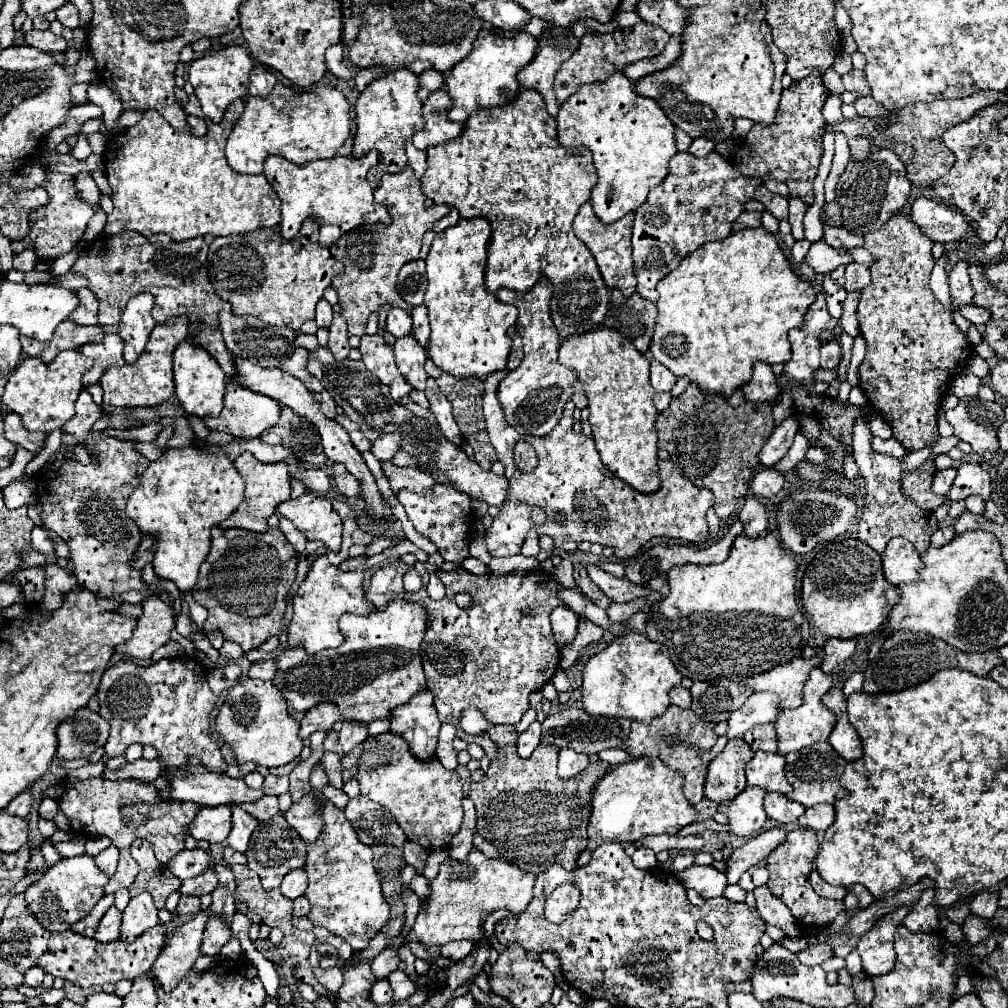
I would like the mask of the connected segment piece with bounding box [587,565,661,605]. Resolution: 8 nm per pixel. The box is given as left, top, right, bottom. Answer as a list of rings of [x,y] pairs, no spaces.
[[[587,565],[587,573],[589,573],[591,581],[597,583],[599,589],[601,589],[607,597],[611,597],[613,601],[617,601],[617,603],[627,603],[627,601],[637,599],[637,597],[647,597],[647,599],[651,599],[649,605],[653,605],[655,601],[661,599],[655,591],[651,591],[651,589],[643,587],[643,585],[635,585],[635,583],[631,583],[631,581],[625,579],[625,577],[617,579],[617,577],[613,577],[611,573],[603,571],[599,565]]]

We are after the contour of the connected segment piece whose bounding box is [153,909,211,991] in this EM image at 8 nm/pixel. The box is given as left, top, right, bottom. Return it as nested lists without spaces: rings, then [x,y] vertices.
[[[203,909],[193,915],[187,923],[175,929],[173,937],[159,953],[153,965],[153,977],[161,983],[165,991],[175,989],[177,983],[187,975],[187,971],[193,969],[201,951],[201,937],[209,917],[211,909]]]

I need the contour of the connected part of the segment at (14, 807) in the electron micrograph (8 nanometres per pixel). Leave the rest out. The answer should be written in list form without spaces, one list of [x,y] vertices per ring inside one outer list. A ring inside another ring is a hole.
[[[27,791],[19,793],[5,809],[9,815],[17,815],[17,817],[27,817],[27,813],[31,811],[31,795]]]

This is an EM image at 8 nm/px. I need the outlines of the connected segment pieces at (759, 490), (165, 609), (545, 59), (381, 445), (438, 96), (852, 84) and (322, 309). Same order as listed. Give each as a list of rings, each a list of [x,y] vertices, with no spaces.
[[[765,467],[753,477],[751,489],[753,489],[755,495],[769,499],[769,497],[777,495],[783,489],[783,485],[785,485],[783,475],[775,467]]]
[[[157,595],[141,603],[143,613],[137,617],[137,627],[123,643],[123,655],[135,659],[149,659],[161,645],[169,641],[169,631],[175,627],[171,607]]]
[[[553,25],[551,29],[545,29],[537,37],[535,57],[531,59],[531,63],[521,67],[521,71],[517,73],[517,81],[523,87],[537,89],[543,95],[543,99],[547,103],[547,111],[553,117],[559,111],[559,103],[557,103],[555,91],[553,91],[553,79],[555,79],[559,65],[573,55],[577,45],[579,45],[579,41],[569,29]]]
[[[383,435],[379,437],[373,445],[371,445],[371,453],[379,459],[379,461],[391,461],[397,451],[399,451],[399,439],[393,439],[393,435]]]
[[[443,89],[433,91],[427,101],[423,101],[425,127],[417,131],[411,141],[417,149],[427,149],[429,145],[439,145],[457,137],[463,131],[463,123],[451,123],[447,119],[447,93]]]
[[[853,69],[853,71],[849,71],[847,75],[843,75],[843,83],[845,83],[845,89],[847,89],[847,91],[857,93],[859,97],[871,95],[871,89],[869,89],[869,85],[867,85],[865,73],[859,71],[859,69]]]
[[[319,299],[319,303],[317,303],[317,317],[315,317],[317,325],[319,327],[325,327],[325,329],[331,327],[331,317],[333,317],[331,305],[325,299]]]

